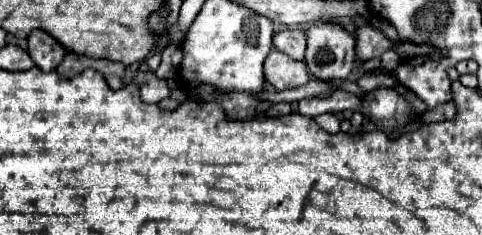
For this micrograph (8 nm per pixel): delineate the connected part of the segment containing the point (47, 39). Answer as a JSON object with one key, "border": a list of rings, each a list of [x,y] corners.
{"border":[[[32,30],[28,36],[28,52],[32,56],[32,60],[36,62],[36,66],[44,72],[54,70],[62,56],[66,54],[66,50],[44,30]]]}

